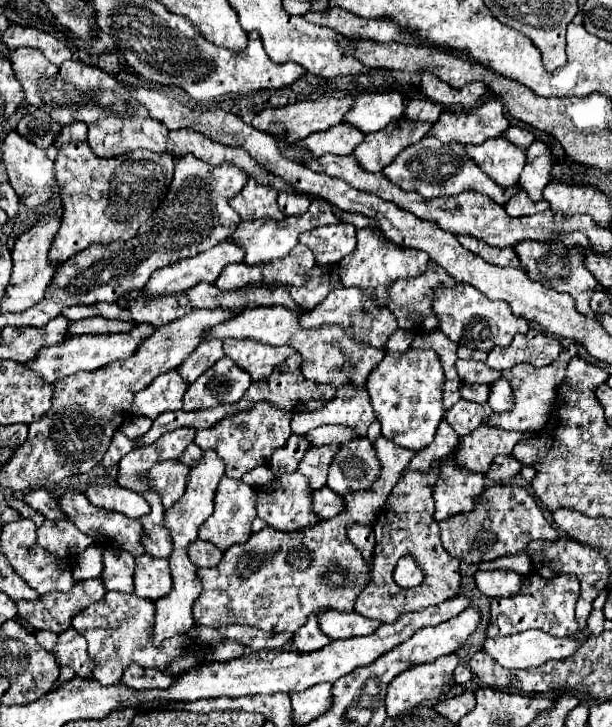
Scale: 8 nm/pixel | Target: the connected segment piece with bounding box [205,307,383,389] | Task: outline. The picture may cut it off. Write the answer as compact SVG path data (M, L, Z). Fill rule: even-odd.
M257 307L257 309L247 309L241 315L229 319L227 323L215 325L205 337L217 337L217 339L257 339L261 343L269 343L273 347L281 345L291 345L303 355L303 373L309 381L315 383L329 383L335 389L341 389L345 383L353 383L357 387L365 385L365 379L369 377L369 371L383 359L383 351L373 349L365 343L353 341L339 325L321 325L315 329L303 329L299 325L303 309L299 307L297 311L289 311L285 307ZM345 367L351 367L353 371L343 371Z

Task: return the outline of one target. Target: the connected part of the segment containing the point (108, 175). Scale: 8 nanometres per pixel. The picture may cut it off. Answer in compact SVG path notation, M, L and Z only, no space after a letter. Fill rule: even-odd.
M83 143L59 149L55 159L55 175L63 201L63 223L51 247L51 261L63 263L91 243L127 241L139 225L155 211L173 179L175 157L155 151L131 151L119 157L101 159Z

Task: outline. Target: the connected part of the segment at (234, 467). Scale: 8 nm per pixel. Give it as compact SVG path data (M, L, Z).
M263 401L263 403L257 403L249 413L237 413L237 415L225 417L215 427L197 431L195 443L203 451L215 449L219 453L219 457L227 463L225 475L233 477L233 479L241 479L247 471L251 471L259 465L267 465L271 461L271 453L277 447L283 447L287 443L287 439L291 435L289 421L291 421L289 411L275 409L275 405L269 405Z

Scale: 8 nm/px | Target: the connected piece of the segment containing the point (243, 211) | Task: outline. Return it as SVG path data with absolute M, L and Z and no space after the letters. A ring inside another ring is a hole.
M247 181L247 185L237 193L233 199L229 199L229 205L241 215L243 221L253 219L275 219L281 221L285 215L277 207L277 189L271 185L261 185L257 181Z

